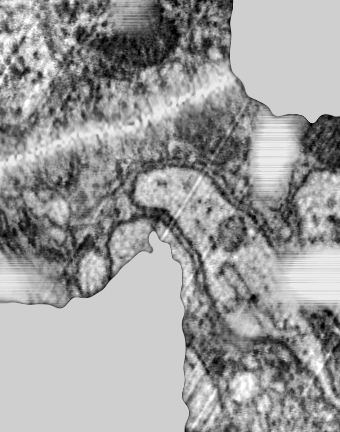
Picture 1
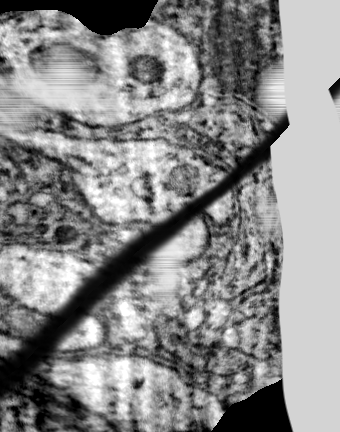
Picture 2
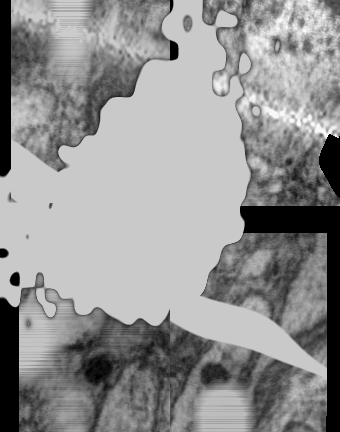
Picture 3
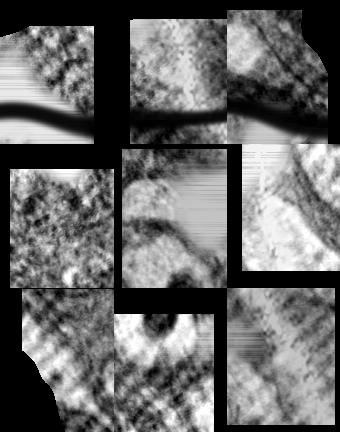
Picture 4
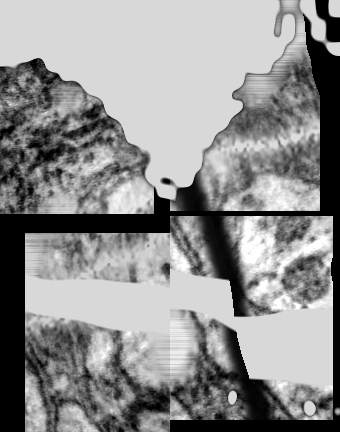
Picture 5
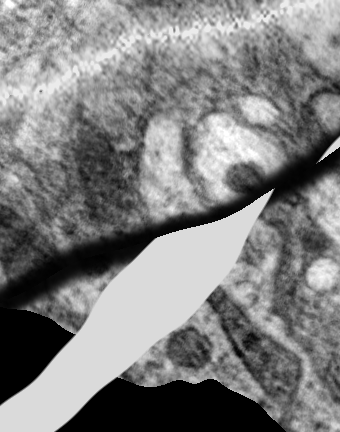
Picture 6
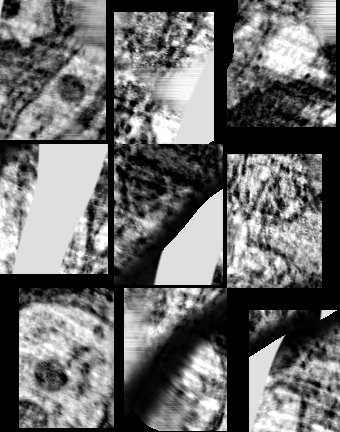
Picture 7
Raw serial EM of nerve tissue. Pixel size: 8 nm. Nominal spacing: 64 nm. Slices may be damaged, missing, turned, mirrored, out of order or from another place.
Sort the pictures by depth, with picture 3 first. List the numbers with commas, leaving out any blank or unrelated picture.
3, 7, 4, 6, 1, 5, 2

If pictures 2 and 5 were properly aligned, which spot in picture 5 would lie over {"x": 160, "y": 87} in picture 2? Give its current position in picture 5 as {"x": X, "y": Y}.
{"x": 273, "y": 221}

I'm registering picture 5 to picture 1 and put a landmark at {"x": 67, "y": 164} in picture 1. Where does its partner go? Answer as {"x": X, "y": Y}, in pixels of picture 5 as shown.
{"x": 16, "y": 194}

